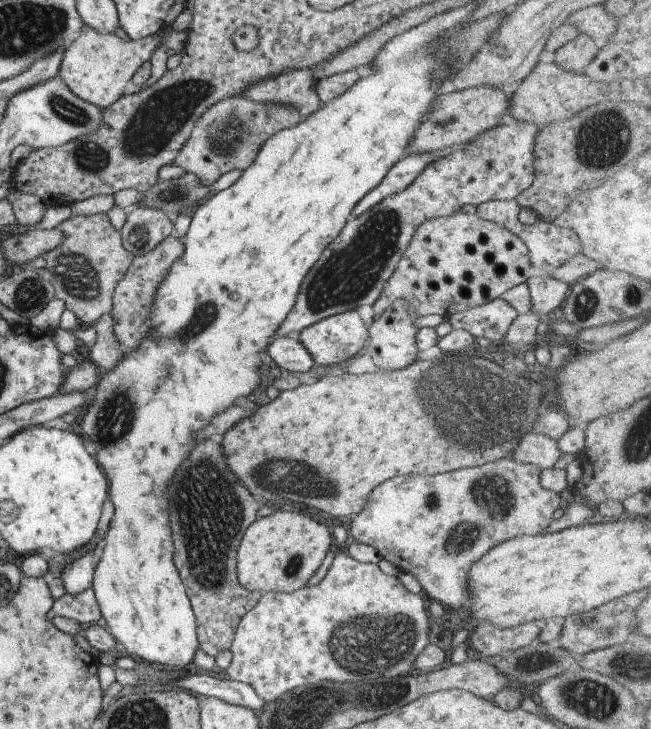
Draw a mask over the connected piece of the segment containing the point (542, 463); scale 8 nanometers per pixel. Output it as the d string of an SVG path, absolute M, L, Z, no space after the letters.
M527 431L518 438L518 444L512 448L509 458L521 464L538 466L542 470L551 469L559 454L555 438L549 434Z

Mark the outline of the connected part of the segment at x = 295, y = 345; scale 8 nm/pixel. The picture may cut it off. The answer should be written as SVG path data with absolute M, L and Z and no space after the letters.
M277 338L267 347L266 352L273 363L283 370L288 370L294 374L307 372L314 366L313 359L295 338Z

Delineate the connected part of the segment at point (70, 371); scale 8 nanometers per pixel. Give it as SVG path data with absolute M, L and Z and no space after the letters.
M63 353L59 356L59 363L66 368L58 388L59 395L83 393L85 390L90 390L98 379L99 370L91 360L77 363L74 354Z

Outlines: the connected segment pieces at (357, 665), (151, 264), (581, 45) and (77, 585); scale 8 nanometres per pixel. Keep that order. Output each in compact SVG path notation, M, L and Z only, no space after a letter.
M338 554L332 559L332 563L323 579L311 588L303 587L292 593L262 593L257 604L246 612L236 626L230 647L231 661L225 669L227 676L232 681L241 681L250 686L264 702L275 700L284 695L284 692L293 690L295 687L311 686L323 681L336 683L355 684L358 682L370 681L377 677L398 677L406 675L409 672L415 672L410 669L411 662L415 656L428 644L427 618L430 617L427 610L427 598L423 594L412 594L407 591L399 579L386 576L379 570L375 563L360 563L355 561L349 555Z
M175 234L166 236L155 248L152 248L147 254L134 256L129 263L125 274L119 279L114 291L112 292L112 309L110 316L112 318L112 329L116 339L123 348L134 349L138 340L149 328L146 322L146 314L150 307L150 300L155 292L159 281L166 275L169 265L177 260L182 253L182 240L179 240Z
M577 36L554 52L554 62L561 70L577 75L583 74L583 68L591 62L597 51L595 40L588 36Z
M100 545L91 546L87 555L80 557L71 564L64 567L60 575L65 589L65 593L78 594L87 589L87 584L91 583L94 564L99 556Z

